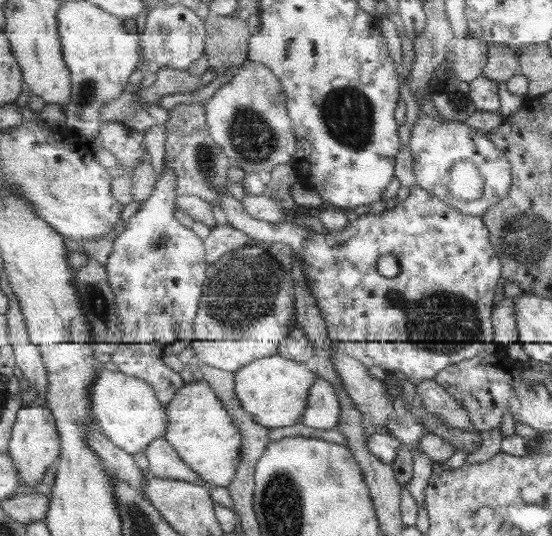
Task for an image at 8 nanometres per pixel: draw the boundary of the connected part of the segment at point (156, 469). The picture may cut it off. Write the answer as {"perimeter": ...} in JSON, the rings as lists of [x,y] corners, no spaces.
{"perimeter":[[[155,439],[155,443],[146,447],[145,455],[152,476],[202,484],[209,491],[217,487],[217,485],[211,485],[210,482],[205,481],[189,467],[187,461],[177,454],[176,449],[166,439]]]}

